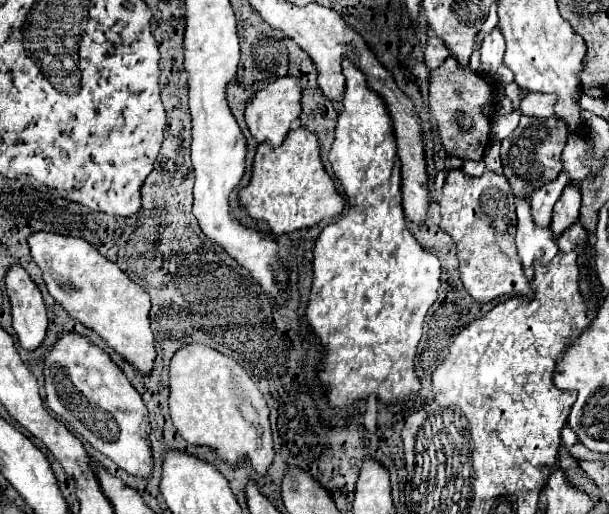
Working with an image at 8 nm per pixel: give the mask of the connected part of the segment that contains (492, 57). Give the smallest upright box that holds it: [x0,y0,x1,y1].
[482,31,504,75]

